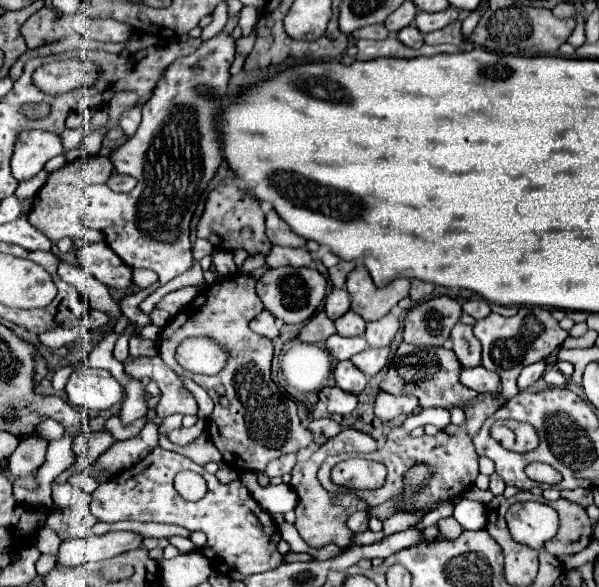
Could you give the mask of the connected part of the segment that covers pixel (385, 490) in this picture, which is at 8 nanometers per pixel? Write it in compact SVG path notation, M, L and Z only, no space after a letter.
M490 394L490 396L482 396L482 398L476 398L474 402L466 404L464 406L464 414L466 414L466 422L462 426L454 426L454 424L448 424L446 428L438 430L436 435L429 436L424 434L420 438L412 438L412 436L406 436L406 438L400 438L400 440L394 440L394 442L386 442L380 450L376 450L374 454L370 454L368 458L370 460L378 460L382 462L386 468L388 468L388 476L386 476L386 482L382 488L376 488L376 490L366 490L362 492L362 500L368 502L368 506L378 506L382 502L386 502L388 498L394 498L394 496L400 496L402 490L404 490L404 472L418 464L418 462L426 462L426 464L436 464L436 476L432 476L432 480L414 496L412 502L406 502L404 504L404 510L418 510L418 508L424 508L424 506L438 506L450 498L458 498L460 496L460 490L468 488L474 484L476 476L480 474L478 472L478 454L474 452L474 446L472 446L472 436L478 432L480 424L492 416L498 408L502 408L506 404L506 400L500 396L500 394Z

